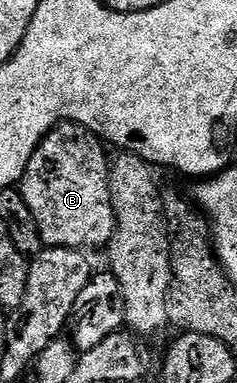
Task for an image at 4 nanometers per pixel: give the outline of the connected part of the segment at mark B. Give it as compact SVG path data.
M63 121L44 136L34 155L30 155L28 170L18 182L18 188L26 199L26 207L30 207L30 215L34 215L34 223L38 223L40 238L45 246L57 245L67 249L92 251L95 245L104 247L111 241L112 232L116 230L116 220L108 182L110 157L109 154L104 154L104 149L106 150L105 142L95 133L73 121Z

